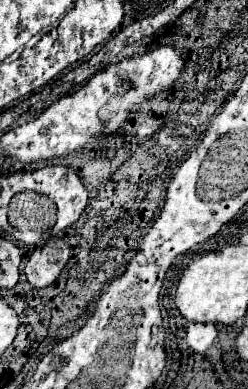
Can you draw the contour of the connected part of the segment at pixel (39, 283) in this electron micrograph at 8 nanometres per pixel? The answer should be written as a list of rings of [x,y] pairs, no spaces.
[[[59,238],[49,240],[49,244],[45,244],[43,248],[37,248],[29,256],[25,266],[27,282],[35,290],[51,286],[63,272],[67,260],[69,260],[69,246],[63,244],[63,240]]]

